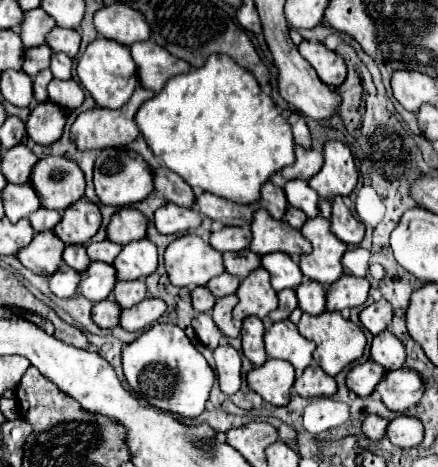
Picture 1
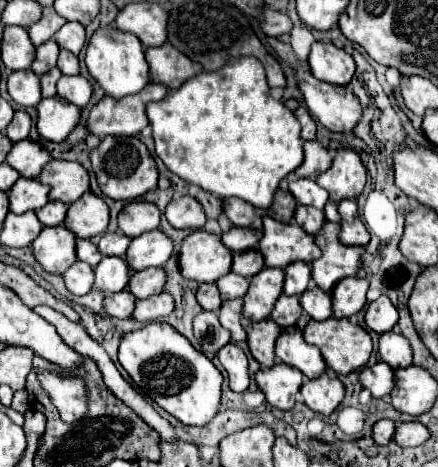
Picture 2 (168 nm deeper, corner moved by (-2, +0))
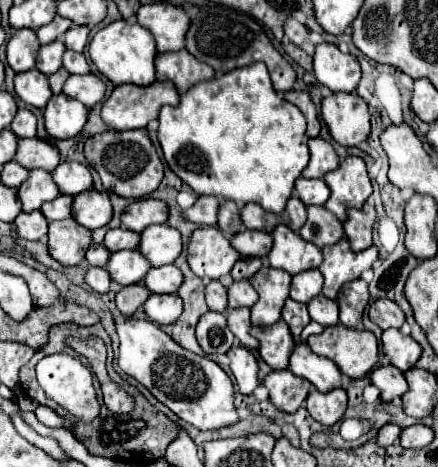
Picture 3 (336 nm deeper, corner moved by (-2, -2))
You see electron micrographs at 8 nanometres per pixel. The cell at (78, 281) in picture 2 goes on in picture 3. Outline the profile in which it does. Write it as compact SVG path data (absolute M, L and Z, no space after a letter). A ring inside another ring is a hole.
M90 266L90 268L86 270L86 274L84 274L84 282L86 282L86 286L88 286L90 290L94 290L94 292L98 292L98 294L110 292L110 290L114 288L112 282L110 282L110 276L106 274L104 268L94 268L94 266Z

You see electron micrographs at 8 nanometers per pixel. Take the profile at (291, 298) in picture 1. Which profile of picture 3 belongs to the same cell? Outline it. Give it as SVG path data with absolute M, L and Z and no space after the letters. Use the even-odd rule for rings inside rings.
M288 298L286 304L284 304L284 308L282 308L282 320L288 324L292 336L294 338L300 338L302 328L310 322L306 304L300 304L300 302L294 302L294 300Z

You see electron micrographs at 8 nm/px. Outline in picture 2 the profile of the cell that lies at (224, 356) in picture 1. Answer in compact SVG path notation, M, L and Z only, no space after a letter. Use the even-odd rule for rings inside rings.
M228 342L220 352L218 352L218 360L224 366L224 370L228 372L228 380L230 380L230 388L234 392L244 392L248 390L250 378L248 378L248 358L244 354L242 348L238 348L234 342Z

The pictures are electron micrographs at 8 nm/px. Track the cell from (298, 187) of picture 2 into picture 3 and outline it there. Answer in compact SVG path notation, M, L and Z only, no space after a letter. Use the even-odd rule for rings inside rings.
M298 178L296 184L294 184L296 192L298 192L298 198L310 206L310 204L318 204L322 206L328 196L330 196L330 190L326 186L324 180L306 180L306 178Z

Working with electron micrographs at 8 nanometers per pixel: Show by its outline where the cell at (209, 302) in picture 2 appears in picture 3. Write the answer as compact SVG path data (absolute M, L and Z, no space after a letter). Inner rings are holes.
M210 280L206 284L206 304L214 312L226 310L226 286L222 286L218 280Z

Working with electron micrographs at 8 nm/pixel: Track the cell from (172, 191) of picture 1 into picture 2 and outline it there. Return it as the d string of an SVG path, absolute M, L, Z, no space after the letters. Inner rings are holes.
M204 190L198 192L198 202L204 206L208 218L220 218L220 216L224 214L224 210L222 210L222 200L220 200L218 196L210 194L210 192L204 192Z

